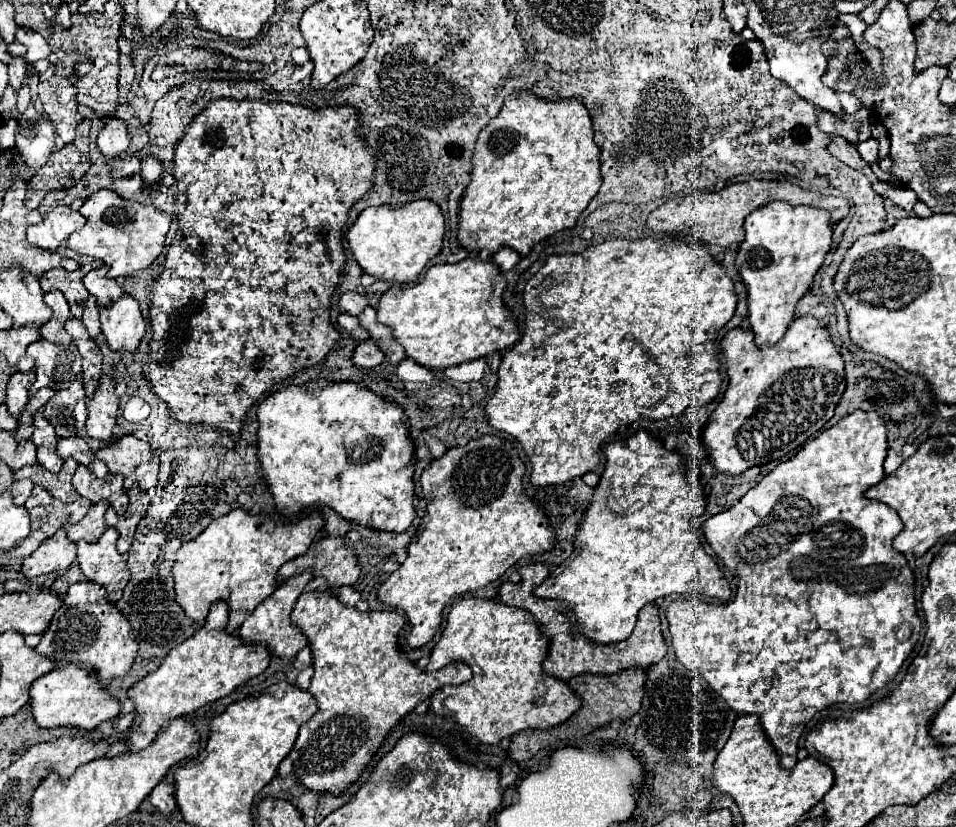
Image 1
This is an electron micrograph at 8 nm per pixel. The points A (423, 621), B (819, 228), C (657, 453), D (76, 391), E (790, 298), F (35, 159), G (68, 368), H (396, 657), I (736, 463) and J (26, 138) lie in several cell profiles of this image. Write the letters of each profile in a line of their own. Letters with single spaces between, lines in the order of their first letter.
A
B E
C
D
F J
G
H
I

